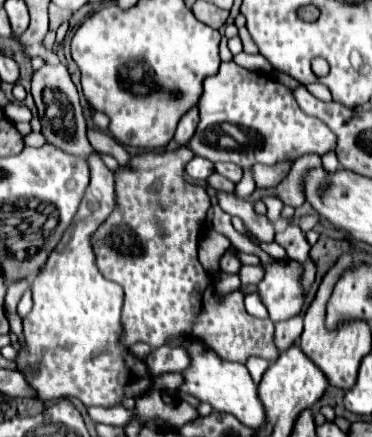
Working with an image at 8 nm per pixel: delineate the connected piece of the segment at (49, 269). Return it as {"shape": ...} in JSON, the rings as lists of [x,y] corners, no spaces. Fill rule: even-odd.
{"shape":[[[91,154],[91,156],[87,156],[85,160],[87,160],[87,164],[89,164],[89,168],[91,168],[91,184],[87,186],[87,192],[85,192],[85,196],[83,196],[83,202],[81,202],[81,206],[79,206],[79,212],[77,212],[75,218],[73,218],[73,224],[71,224],[69,230],[65,232],[65,236],[63,236],[63,240],[59,242],[59,246],[51,252],[51,256],[49,256],[45,268],[39,272],[39,276],[37,276],[37,278],[33,280],[33,284],[31,284],[31,292],[33,292],[33,310],[31,310],[29,316],[23,320],[25,342],[27,342],[27,346],[29,346],[29,352],[23,352],[23,350],[21,350],[19,356],[17,356],[17,364],[19,364],[21,372],[25,370],[25,378],[27,378],[29,384],[37,390],[37,394],[39,394],[41,400],[57,400],[57,398],[71,398],[71,396],[73,396],[73,398],[79,398],[85,406],[113,408],[113,406],[119,406],[125,398],[139,398],[139,396],[143,396],[143,394],[147,394],[153,380],[151,380],[151,374],[149,374],[145,362],[143,362],[141,358],[137,358],[125,344],[121,344],[121,340],[123,340],[123,328],[121,328],[123,288],[121,288],[119,284],[109,282],[109,280],[103,278],[103,274],[99,272],[99,268],[97,268],[97,264],[95,264],[95,252],[93,252],[93,244],[91,244],[93,234],[95,234],[97,228],[107,220],[107,216],[113,212],[113,208],[115,208],[115,204],[117,204],[117,202],[115,202],[115,198],[117,198],[117,194],[115,194],[115,176],[113,176],[113,172],[109,172],[109,168],[105,168],[101,156],[93,156],[93,154]]]}

